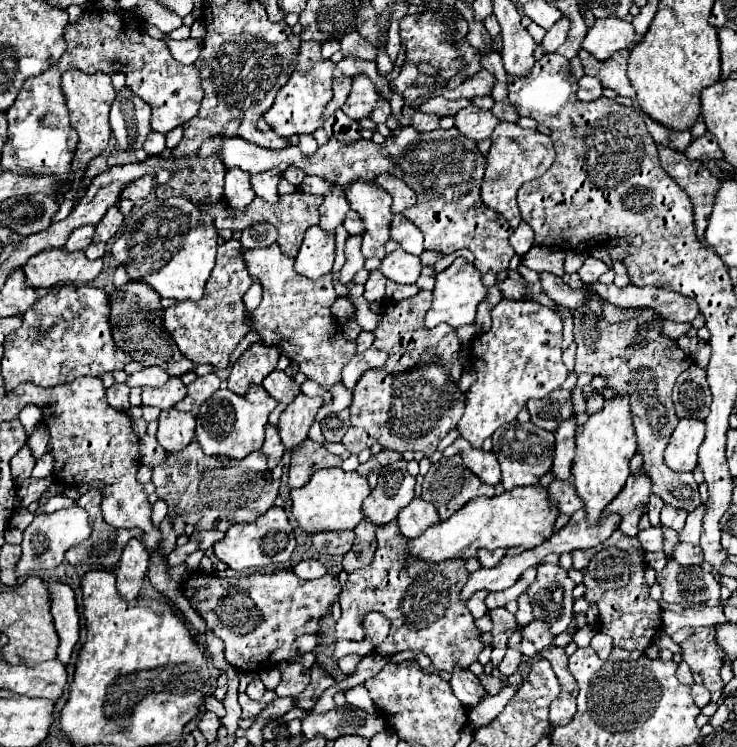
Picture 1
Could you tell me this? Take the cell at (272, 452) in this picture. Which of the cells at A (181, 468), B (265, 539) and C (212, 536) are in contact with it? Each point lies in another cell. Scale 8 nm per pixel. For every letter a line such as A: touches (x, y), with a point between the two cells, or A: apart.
A: touches (266, 459)
B: apart
C: apart

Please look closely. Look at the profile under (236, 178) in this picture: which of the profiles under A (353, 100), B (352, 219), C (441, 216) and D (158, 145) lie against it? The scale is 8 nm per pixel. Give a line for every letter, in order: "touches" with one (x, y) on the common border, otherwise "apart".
A: apart
B: apart
C: touches (239, 168)
D: apart

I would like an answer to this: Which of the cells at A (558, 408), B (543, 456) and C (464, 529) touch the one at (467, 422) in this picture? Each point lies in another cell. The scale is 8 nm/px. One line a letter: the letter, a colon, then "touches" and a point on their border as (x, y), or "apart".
A: touches (540, 397)
B: touches (502, 426)
C: apart

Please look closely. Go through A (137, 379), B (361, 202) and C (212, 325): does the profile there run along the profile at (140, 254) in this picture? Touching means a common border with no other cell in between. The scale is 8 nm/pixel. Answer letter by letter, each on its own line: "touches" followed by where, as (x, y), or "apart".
A: apart
B: apart
C: touches (206, 282)

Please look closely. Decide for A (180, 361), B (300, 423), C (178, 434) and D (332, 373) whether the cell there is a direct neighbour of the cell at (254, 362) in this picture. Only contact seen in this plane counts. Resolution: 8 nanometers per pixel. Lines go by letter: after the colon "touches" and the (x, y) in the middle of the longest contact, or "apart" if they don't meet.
A: apart
B: apart
C: apart
D: touches (270, 346)

